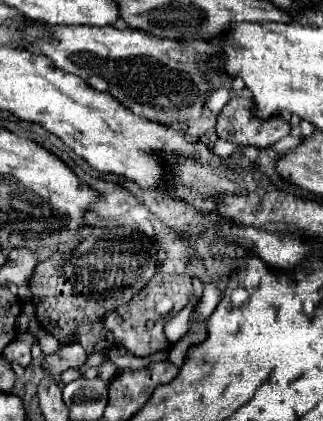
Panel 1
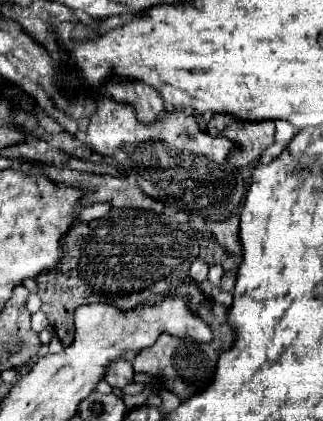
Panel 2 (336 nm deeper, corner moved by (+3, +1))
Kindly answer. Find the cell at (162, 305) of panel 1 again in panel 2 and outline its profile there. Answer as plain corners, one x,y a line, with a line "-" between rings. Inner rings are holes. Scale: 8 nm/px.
181,283
181,287
177,289
177,295
187,295
189,305
197,311
197,315
201,315
209,327
213,327
213,341
207,345
195,343
191,339
179,339
179,337
171,337
171,335
161,335
157,339
157,343
149,349
143,349
141,353
135,355
133,359
133,369
135,373
147,373
151,377
157,377
163,381
163,385
175,393
181,401
193,397
195,393
201,393
201,389
205,389
213,375
215,375
215,367
217,367
217,359
223,351
231,349
235,343
235,329
231,329
227,325
227,307
219,307
215,305
211,299
207,299
199,287
195,283

